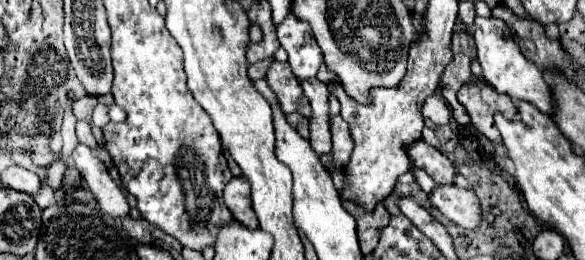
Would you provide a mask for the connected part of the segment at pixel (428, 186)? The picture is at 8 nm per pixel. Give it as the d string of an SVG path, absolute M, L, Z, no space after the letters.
M413 169L413 173L415 173L415 177L417 177L417 185L419 185L425 193L431 193L431 191L437 187L437 183L435 183L425 171L421 171L421 169Z

